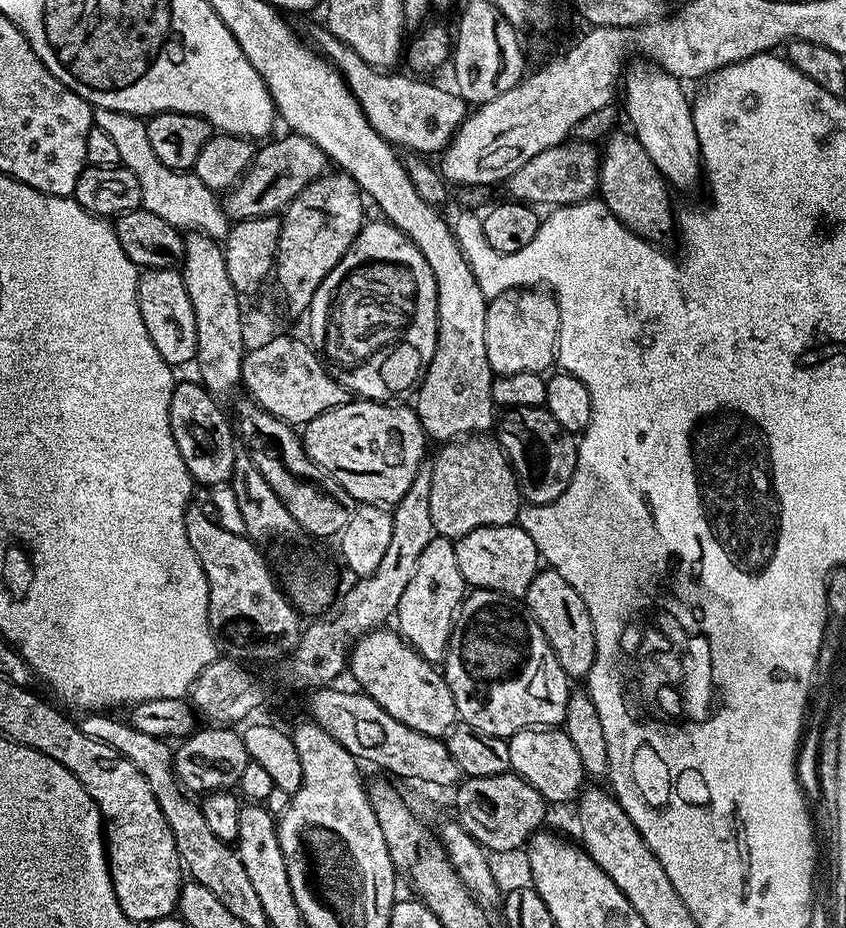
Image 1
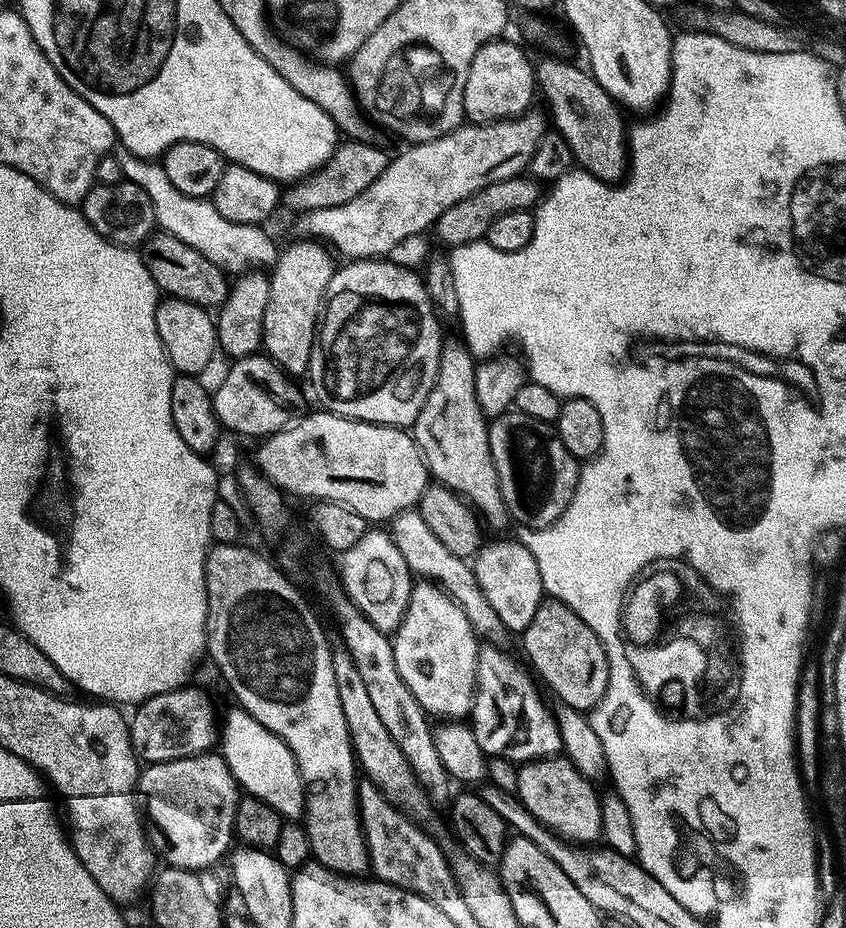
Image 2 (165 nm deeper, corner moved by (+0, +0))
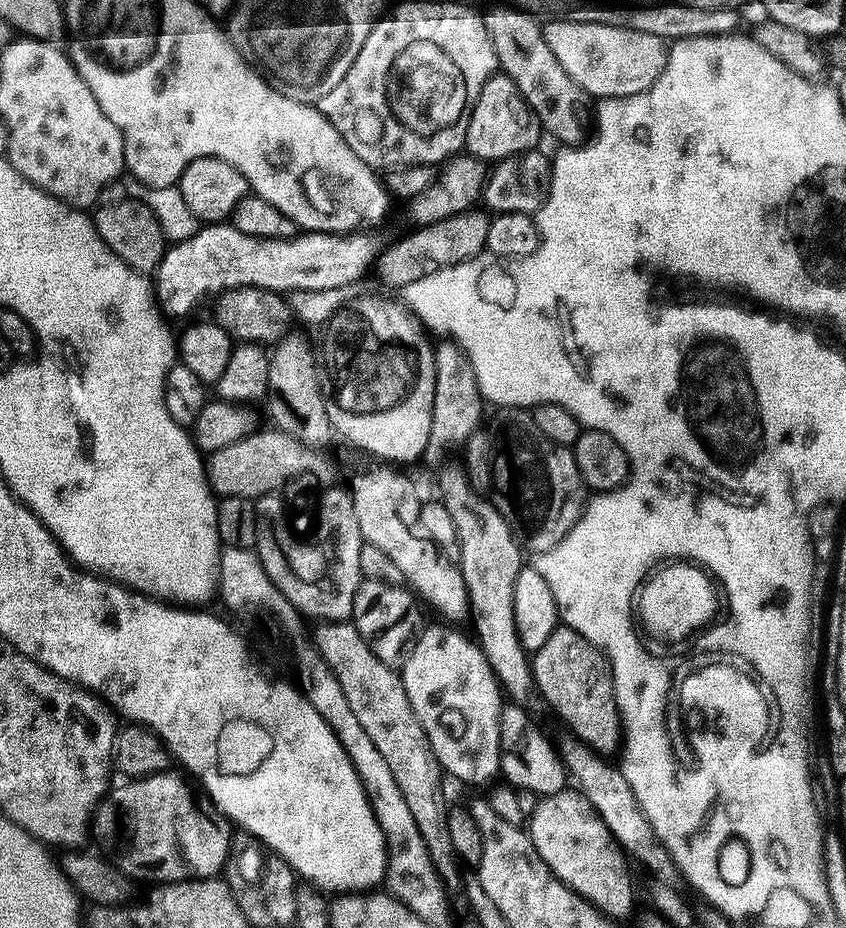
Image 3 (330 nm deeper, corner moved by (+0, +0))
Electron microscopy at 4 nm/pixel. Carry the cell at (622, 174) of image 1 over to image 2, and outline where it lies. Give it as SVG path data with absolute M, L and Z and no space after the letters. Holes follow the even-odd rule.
M559 57L544 58L535 65L538 90L551 109L555 131L570 146L573 161L581 171L600 181L620 183L627 175L630 154L627 147L628 128L626 124L624 126L619 105L587 69L568 64L569 61Z

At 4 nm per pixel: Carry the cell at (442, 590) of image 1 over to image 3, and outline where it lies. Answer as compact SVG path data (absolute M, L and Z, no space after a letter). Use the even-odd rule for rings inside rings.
M444 622L439 623L430 625L428 629L425 627L415 637L410 651L403 657L402 675L406 686L406 698L410 698L410 706L418 722L422 722L422 730L426 730L426 738L430 738L430 746L438 758L441 769L451 779L453 776L464 784L487 785L495 781L500 772L502 688L495 674L492 673L490 662L485 658L479 643L471 635L463 636L456 629L459 627L449 626Z

